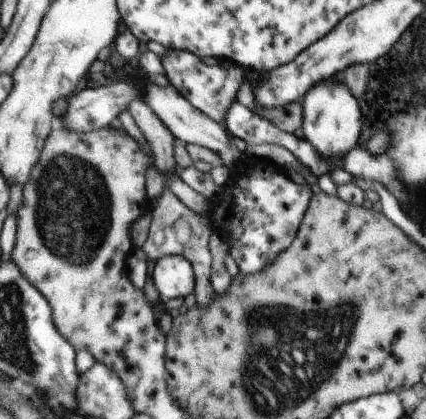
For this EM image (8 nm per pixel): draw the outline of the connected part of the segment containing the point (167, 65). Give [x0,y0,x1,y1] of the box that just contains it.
[159,49,246,125]

